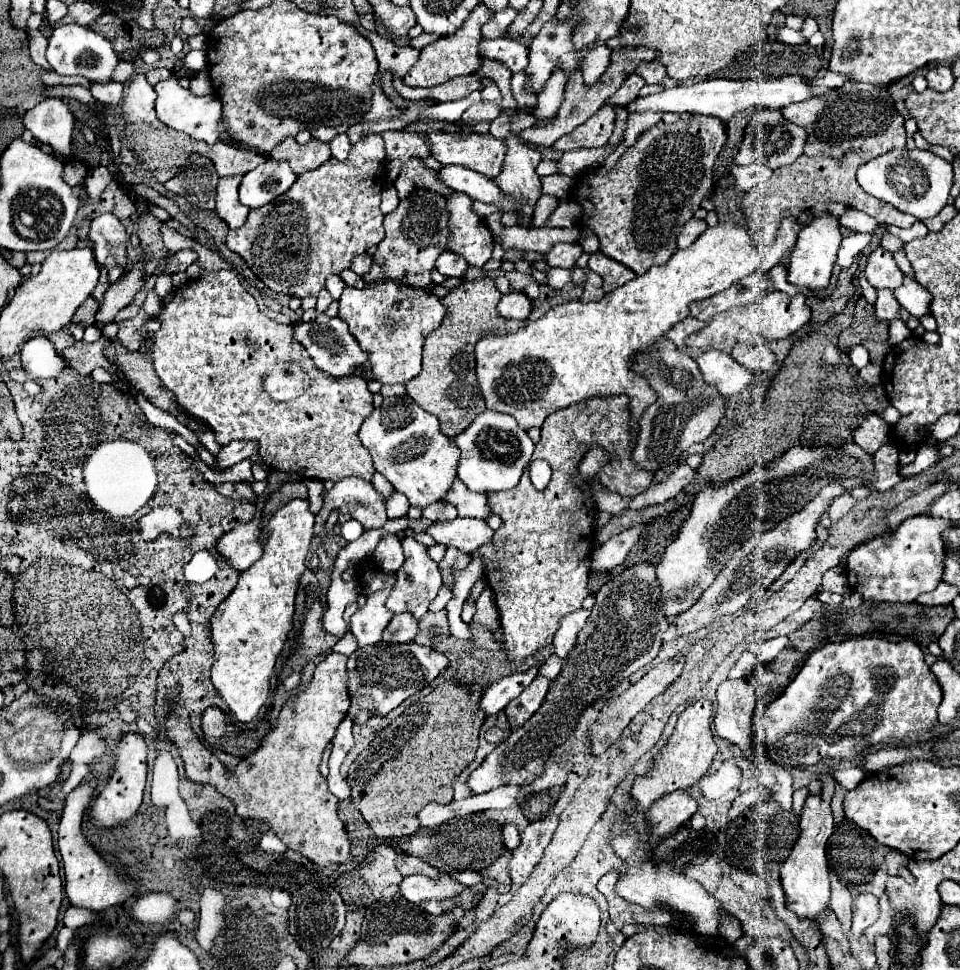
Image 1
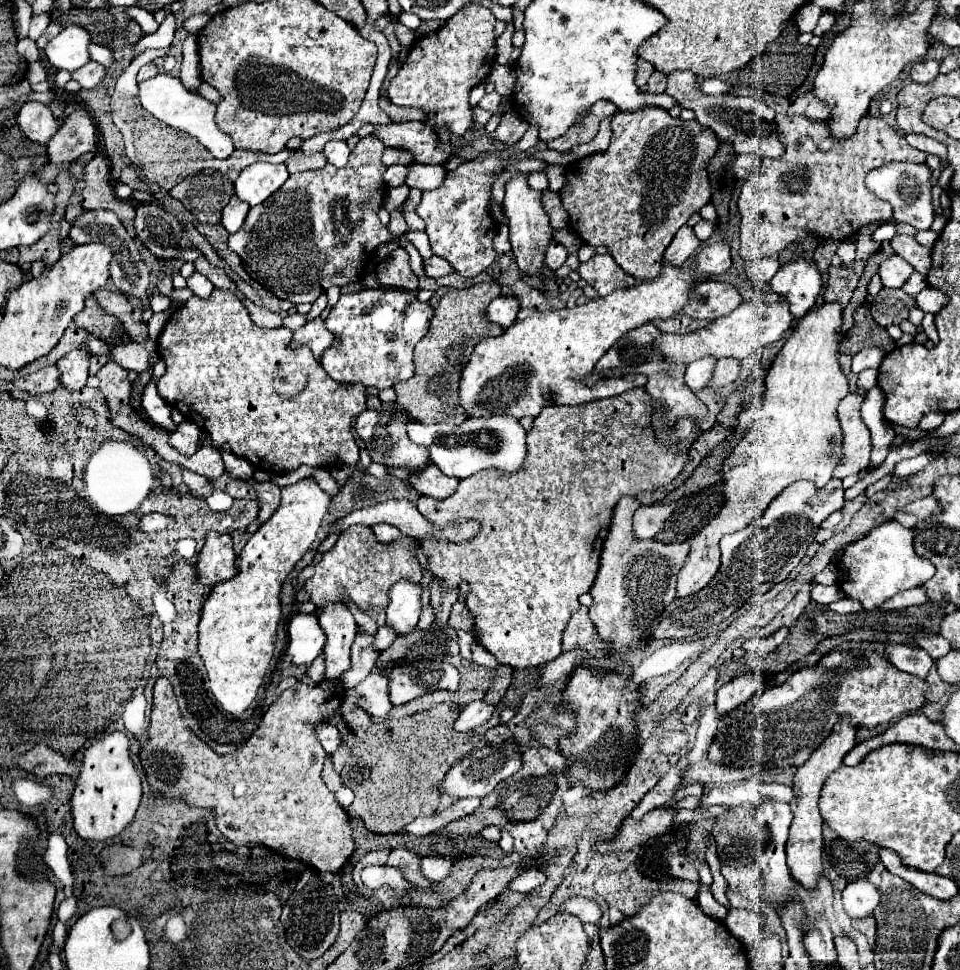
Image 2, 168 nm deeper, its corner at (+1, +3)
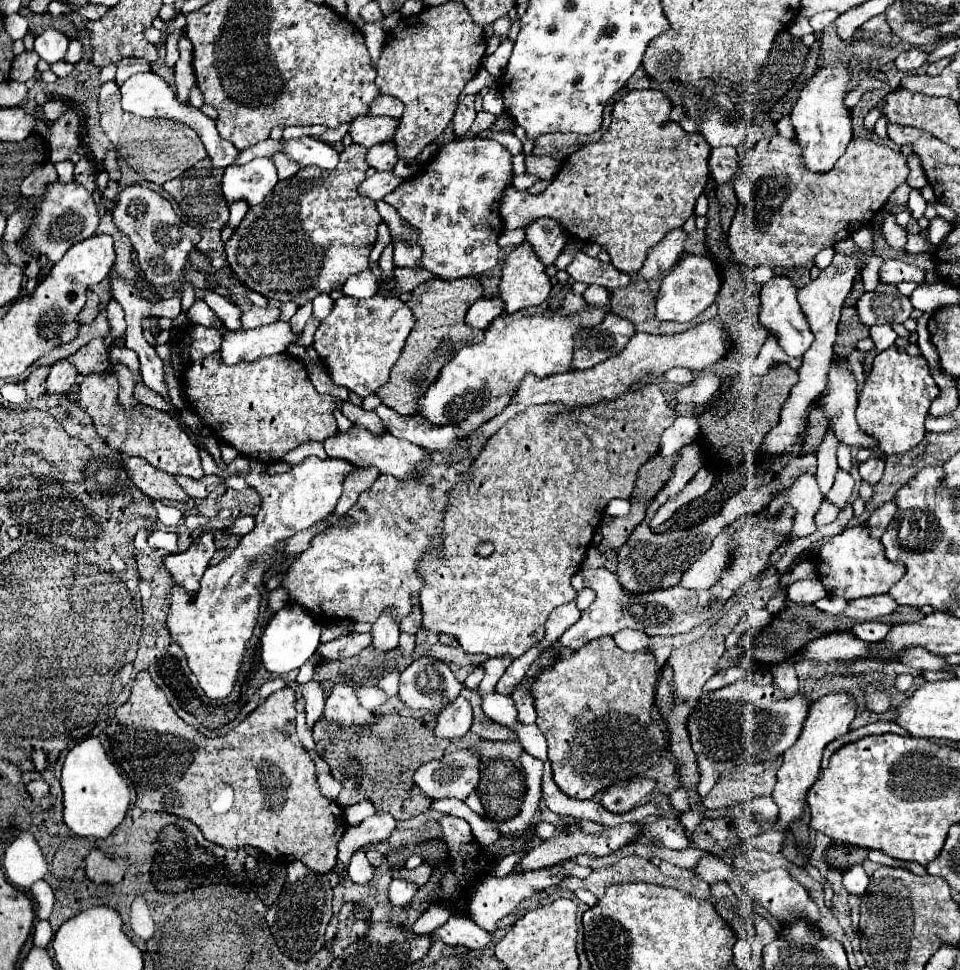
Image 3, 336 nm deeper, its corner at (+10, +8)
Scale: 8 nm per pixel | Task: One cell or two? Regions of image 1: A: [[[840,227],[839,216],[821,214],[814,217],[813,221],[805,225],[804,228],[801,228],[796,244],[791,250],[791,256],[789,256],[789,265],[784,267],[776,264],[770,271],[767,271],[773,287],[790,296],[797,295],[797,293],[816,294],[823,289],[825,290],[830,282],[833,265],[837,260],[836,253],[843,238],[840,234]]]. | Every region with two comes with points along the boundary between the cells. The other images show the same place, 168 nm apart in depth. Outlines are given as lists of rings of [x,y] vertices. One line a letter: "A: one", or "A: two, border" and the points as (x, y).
A: two, border (787, 267), (785, 277), (792, 284), (806, 287), (810, 292)

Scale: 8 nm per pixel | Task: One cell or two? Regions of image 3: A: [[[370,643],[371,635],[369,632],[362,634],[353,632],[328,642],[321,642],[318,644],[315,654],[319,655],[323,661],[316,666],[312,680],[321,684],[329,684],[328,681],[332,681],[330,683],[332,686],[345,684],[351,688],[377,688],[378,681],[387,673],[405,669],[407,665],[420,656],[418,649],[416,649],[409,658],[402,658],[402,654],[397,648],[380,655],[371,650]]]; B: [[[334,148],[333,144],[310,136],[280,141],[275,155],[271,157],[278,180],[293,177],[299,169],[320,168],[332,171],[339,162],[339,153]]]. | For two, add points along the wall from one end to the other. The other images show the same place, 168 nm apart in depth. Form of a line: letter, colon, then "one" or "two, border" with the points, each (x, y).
A: two, border (368, 646), (352, 656), (323, 660)
B: two, border (277, 150), (290, 158), (299, 168)

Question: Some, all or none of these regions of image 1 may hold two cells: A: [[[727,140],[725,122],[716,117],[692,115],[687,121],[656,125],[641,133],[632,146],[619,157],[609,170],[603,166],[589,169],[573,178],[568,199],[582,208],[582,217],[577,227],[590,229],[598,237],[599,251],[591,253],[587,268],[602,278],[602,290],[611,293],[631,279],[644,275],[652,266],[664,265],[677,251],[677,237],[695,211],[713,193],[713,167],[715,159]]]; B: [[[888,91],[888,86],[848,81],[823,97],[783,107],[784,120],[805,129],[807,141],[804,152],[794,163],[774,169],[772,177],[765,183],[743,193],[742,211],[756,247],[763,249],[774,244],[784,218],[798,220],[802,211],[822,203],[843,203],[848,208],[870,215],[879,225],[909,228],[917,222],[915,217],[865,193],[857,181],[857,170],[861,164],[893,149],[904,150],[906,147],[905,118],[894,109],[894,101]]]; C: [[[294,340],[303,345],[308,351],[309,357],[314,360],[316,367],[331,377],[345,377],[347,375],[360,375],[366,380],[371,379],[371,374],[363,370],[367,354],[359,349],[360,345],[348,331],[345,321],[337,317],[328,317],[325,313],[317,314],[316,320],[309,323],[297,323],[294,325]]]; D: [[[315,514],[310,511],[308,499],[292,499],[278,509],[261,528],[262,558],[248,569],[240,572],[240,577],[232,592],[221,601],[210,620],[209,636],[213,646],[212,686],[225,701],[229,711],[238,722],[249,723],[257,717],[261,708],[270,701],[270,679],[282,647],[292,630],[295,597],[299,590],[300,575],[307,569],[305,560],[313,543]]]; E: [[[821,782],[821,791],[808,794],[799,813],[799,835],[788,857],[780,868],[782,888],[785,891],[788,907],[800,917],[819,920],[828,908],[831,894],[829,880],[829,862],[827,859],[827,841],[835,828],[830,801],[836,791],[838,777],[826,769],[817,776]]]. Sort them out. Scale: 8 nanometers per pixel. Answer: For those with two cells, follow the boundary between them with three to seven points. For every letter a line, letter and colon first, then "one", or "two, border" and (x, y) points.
A: two, border (599, 251), (621, 262), (637, 275)
B: one
C: one
D: one
E: one

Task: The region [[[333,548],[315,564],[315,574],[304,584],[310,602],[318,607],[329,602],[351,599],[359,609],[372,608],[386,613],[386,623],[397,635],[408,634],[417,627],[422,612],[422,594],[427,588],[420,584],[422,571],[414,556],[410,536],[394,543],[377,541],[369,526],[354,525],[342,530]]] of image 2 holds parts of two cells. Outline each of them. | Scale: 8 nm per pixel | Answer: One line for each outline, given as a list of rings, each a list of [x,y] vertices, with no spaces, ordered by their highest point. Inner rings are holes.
[[[354,525],[342,530],[333,548],[322,555],[315,564],[315,574],[304,584],[305,591],[310,595],[310,602],[318,607],[329,602],[339,602],[344,598],[351,599],[359,609],[372,608],[386,610],[388,590],[402,578],[420,582],[421,565],[414,556],[410,536],[405,536],[394,543],[377,541],[369,526]]]
[[[402,578],[388,590],[386,623],[397,635],[408,634],[417,627],[422,612],[422,594],[427,592],[420,582]]]

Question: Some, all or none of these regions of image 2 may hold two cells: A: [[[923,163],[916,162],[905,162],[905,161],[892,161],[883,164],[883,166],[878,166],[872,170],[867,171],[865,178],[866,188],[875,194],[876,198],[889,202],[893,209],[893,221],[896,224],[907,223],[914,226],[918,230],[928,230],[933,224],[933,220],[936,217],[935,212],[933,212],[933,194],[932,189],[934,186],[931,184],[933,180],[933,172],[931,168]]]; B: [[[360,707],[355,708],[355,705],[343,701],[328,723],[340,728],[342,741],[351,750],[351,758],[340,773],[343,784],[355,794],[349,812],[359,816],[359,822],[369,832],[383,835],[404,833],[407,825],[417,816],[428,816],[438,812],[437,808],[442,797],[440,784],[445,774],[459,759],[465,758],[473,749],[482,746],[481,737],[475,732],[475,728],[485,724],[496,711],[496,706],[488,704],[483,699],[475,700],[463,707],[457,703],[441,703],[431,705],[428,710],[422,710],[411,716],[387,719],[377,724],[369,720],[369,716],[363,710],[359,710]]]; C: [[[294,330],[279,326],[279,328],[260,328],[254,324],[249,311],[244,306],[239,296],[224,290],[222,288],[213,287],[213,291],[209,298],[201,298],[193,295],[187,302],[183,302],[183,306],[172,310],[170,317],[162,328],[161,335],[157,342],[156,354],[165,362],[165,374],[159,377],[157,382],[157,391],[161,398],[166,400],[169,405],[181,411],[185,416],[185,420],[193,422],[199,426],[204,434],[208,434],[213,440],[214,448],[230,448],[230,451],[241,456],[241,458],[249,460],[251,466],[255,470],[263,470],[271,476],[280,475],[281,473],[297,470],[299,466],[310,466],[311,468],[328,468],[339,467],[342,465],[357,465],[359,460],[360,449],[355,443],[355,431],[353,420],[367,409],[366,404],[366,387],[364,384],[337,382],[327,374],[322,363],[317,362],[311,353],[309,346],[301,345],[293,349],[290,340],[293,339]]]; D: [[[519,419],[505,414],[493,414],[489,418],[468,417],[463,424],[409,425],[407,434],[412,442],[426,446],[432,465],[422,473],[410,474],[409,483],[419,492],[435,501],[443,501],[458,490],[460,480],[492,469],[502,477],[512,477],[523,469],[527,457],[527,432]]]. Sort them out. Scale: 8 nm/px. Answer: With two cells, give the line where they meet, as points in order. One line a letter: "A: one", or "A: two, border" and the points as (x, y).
A: one
B: two, border (462, 707), (454, 720), (454, 727), (458, 731), (466, 731), (468, 729), (474, 731)
C: one
D: two, border (432, 464), (434, 463), (444, 473), (456, 477), (459, 481)

